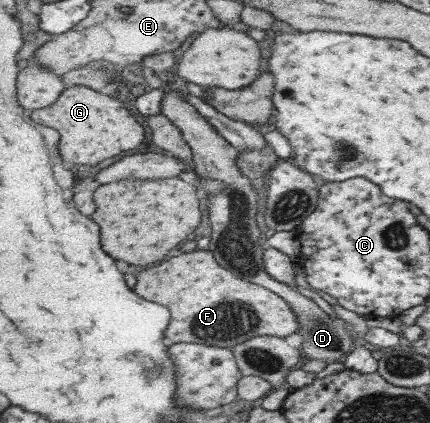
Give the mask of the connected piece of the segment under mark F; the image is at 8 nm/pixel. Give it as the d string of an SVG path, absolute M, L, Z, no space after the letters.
M191 251L183 253L179 257L173 257L165 261L159 267L151 267L139 275L139 285L135 287L135 293L141 297L147 297L149 301L159 301L161 305L167 305L173 311L171 329L167 329L167 337L175 343L183 341L195 341L201 345L213 345L221 348L233 348L236 345L251 341L257 337L275 336L287 337L299 330L299 317L291 309L286 298L278 293L268 290L262 285L245 281L235 277L231 271L223 269L219 265L214 253L211 251Z

